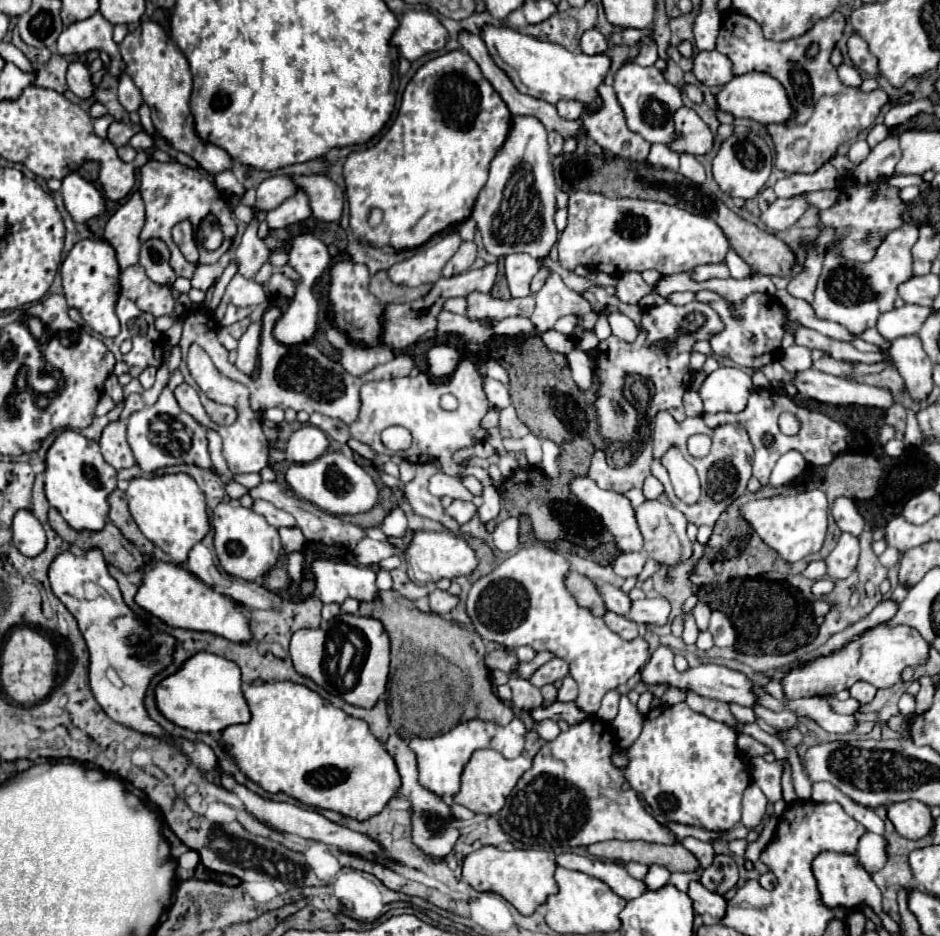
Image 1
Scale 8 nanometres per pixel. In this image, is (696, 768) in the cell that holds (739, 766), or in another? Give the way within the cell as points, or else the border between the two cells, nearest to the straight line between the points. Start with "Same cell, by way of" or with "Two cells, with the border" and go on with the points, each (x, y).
Same cell, by way of (726, 770)

